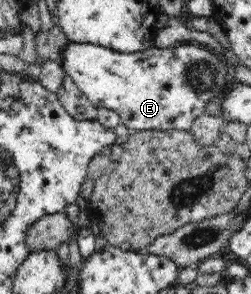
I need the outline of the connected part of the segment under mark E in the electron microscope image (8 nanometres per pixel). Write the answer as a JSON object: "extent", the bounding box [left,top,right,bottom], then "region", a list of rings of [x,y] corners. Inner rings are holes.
{"extent":[62,41,233,132],"region":[[[71,41],[63,51],[62,69],[93,106],[97,109],[105,107],[115,111],[122,125],[137,132],[168,129],[190,130],[195,119],[205,113],[206,106],[211,99],[215,96],[223,96],[229,89],[231,84],[227,81],[227,75],[233,72],[230,63],[227,61],[222,63],[219,55],[215,55],[208,47],[178,45],[163,49],[154,46],[145,51],[127,54],[93,43]]]}

